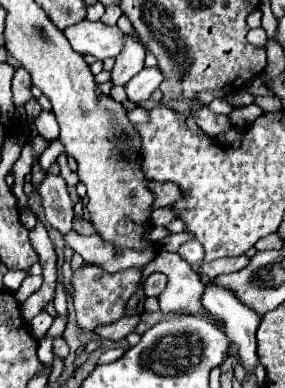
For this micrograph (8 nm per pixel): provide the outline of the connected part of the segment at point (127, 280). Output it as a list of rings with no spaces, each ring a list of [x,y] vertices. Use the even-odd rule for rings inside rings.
[[[84,265],[82,269],[74,271],[72,285],[74,285],[74,307],[78,315],[76,317],[78,327],[92,331],[102,323],[112,323],[124,317],[126,303],[138,289],[140,275],[142,275],[142,269],[126,269],[126,271],[110,275],[96,265]]]

